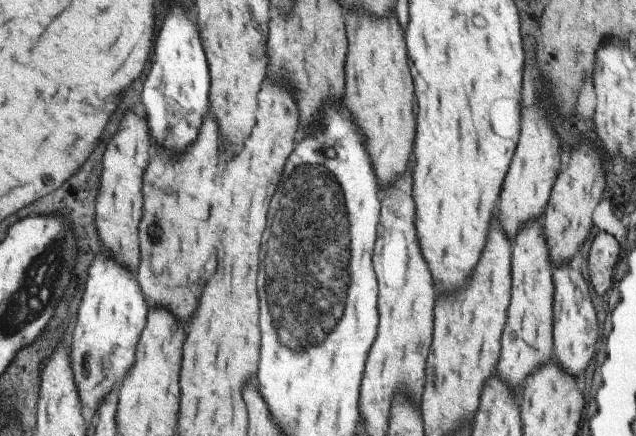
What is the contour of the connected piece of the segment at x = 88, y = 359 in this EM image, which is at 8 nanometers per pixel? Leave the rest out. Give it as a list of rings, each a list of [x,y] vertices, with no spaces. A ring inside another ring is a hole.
[[[106,253],[98,254],[88,267],[84,295],[78,305],[74,329],[69,337],[69,361],[81,409],[90,409],[90,411],[96,412],[105,399],[105,394],[110,394],[117,389],[120,381],[128,375],[128,371],[133,365],[141,329],[144,329],[145,326],[146,311],[148,311],[148,307],[134,273],[119,266]]]

